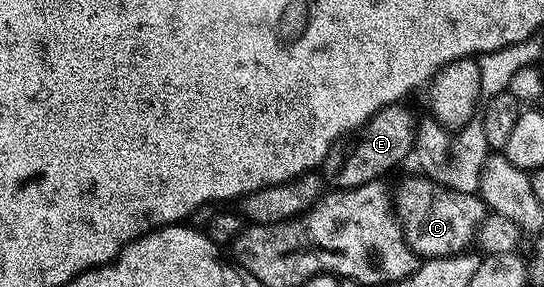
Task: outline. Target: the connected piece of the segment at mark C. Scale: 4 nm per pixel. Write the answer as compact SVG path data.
M424 174L405 179L395 187L395 214L405 234L407 245L422 260L445 259L448 255L460 255L468 243L474 242L477 228L485 220L487 208L480 194L459 193L446 187L438 187Z

